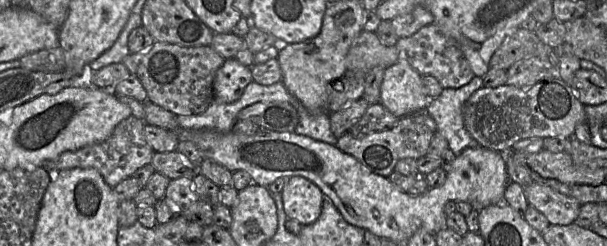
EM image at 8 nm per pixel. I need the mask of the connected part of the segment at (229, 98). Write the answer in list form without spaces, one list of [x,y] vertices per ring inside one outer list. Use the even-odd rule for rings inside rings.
[[[226,59],[213,81],[213,102],[229,104],[237,101],[251,82],[253,78],[250,67],[235,59]]]

